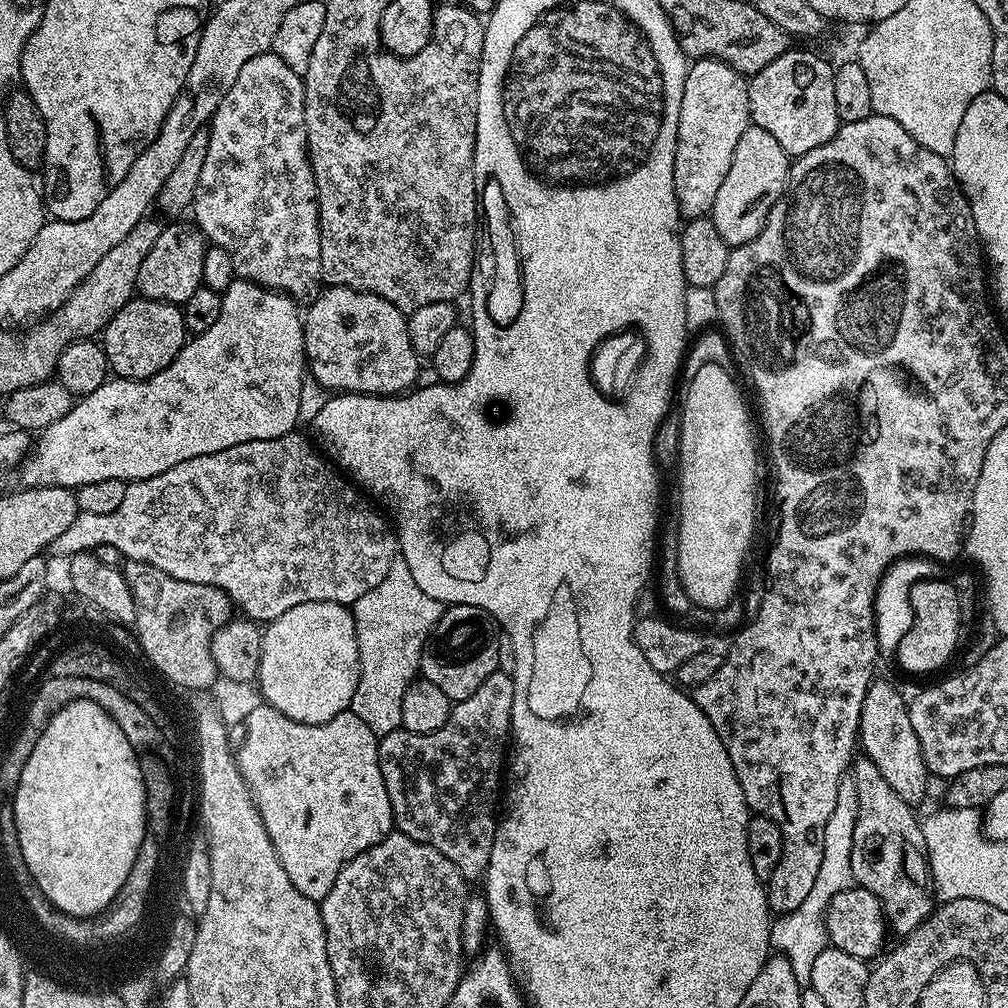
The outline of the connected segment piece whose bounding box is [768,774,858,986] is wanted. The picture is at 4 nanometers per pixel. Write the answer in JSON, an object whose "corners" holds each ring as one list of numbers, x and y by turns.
{"corners":[[845,774,838,786,838,798,834,801,834,811,830,814,830,822,826,822,826,834,822,846,822,867,818,869,818,878,814,887,796,910,777,915,772,921,769,945,779,955,790,962,790,970,794,970,794,978,802,986,810,985,810,973,814,967,814,961,822,950,830,947,828,943,828,931,824,915,830,906,830,898,842,890,853,887,852,867,850,866,850,850,854,846,854,822,858,818,858,790,854,790,854,782,851,775]]}

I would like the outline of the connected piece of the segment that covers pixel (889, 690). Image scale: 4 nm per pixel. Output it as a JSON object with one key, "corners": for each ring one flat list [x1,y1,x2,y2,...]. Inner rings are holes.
{"corners":[[873,679,862,702,858,744,863,755,868,756,870,762,878,766,878,770,882,770,886,782,890,782,890,786,898,793,898,798,907,804,920,806,924,804,923,794,930,773,922,758,918,734,914,734,914,726,910,726,908,705,906,696,904,700,903,694,890,681]]}

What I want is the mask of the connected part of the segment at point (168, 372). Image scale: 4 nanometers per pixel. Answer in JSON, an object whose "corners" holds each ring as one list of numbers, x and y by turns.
{"corners":[[239,278,233,280,232,285,221,295,221,313,215,319,214,326,200,335,193,335,185,343,178,358,174,358,174,362,166,366,166,370,158,370,158,374,145,380,109,378,102,386,98,386,98,390,94,390,94,394,79,397,73,403,70,414,66,414,66,418,54,422,54,426,45,428,39,433,35,437,34,447,18,465,21,480,19,483,26,488,71,488,75,490,86,486,86,482,102,482,102,478,118,478,125,482,145,480,154,478,154,474,166,474,166,470,178,466,178,462,190,462,190,458,202,458,202,454,218,454,218,450,230,450,230,446,238,446,242,442,273,440,279,436,289,435,299,425,299,395,306,377,304,322,301,309,296,308,299,308,297,301,284,292,275,292,273,288,264,288,261,284,255,284,249,280]]}

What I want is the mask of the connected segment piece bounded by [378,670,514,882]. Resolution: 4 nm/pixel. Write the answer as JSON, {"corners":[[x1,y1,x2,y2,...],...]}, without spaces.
{"corners":[[497,671,490,674,490,678,486,678,486,682,482,682,482,686,478,686,478,690,474,690,474,694,470,694,470,698,455,701,450,710,450,718,446,718,446,726,442,726,439,730,434,730,430,734,414,734,407,732,404,728,397,728,396,731,379,737,380,749,378,750,378,762,382,770,382,782,386,782,386,790,390,794,390,810,392,811,392,822,395,831,406,834,410,838,414,838,414,842,422,842,426,846,430,846,434,850,438,850,438,854,446,854,446,858,450,858,450,862,454,862,454,866,458,866,458,870,464,875,465,881,479,881,483,877,484,871,488,869,490,862,490,850,494,846,494,838,496,837,496,825,498,823,498,804,496,808,496,799,502,796,502,780,500,784,500,771,506,768,506,749,510,744,510,733,512,730,512,707,514,706,514,682,511,675,507,672]]}

